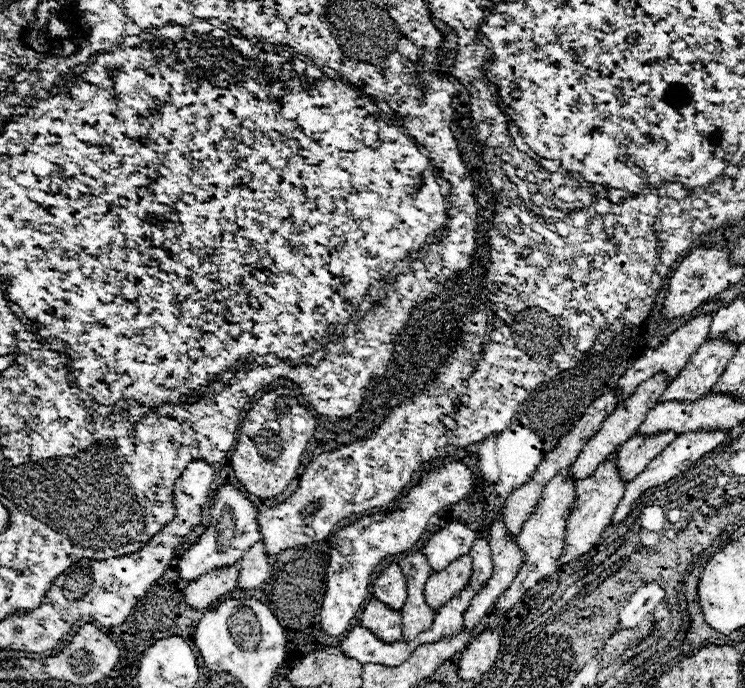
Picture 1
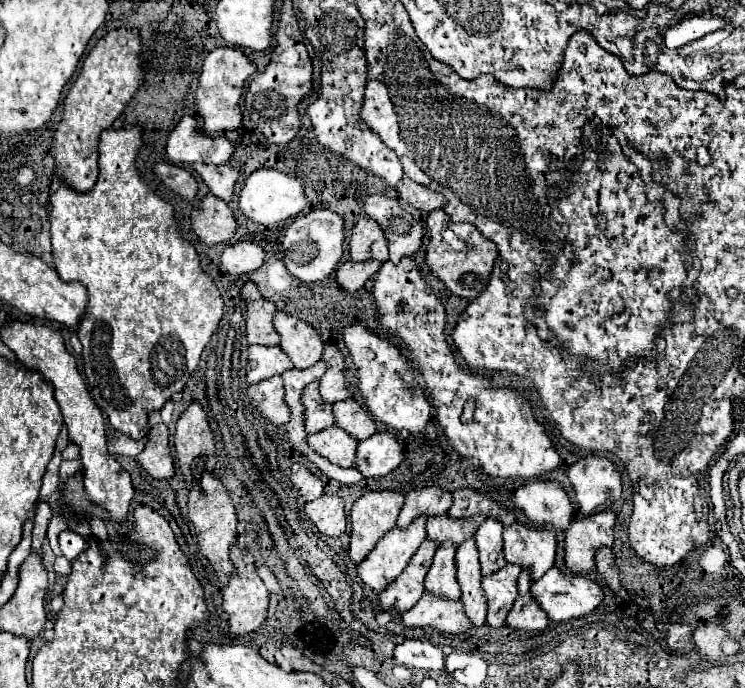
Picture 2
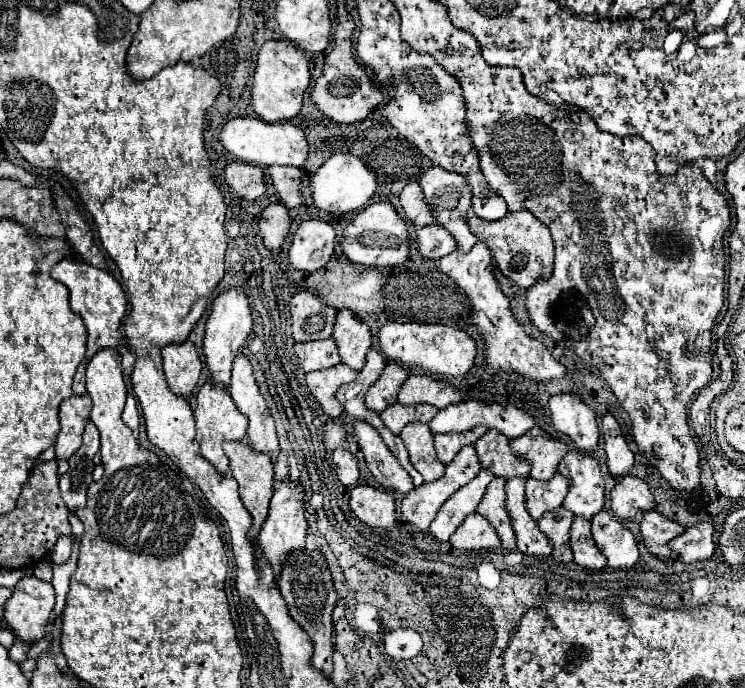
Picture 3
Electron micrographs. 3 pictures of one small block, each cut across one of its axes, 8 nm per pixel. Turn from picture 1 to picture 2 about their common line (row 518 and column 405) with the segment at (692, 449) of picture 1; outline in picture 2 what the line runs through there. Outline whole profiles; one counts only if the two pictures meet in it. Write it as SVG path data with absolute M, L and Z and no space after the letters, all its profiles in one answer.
M424 592L416 606L402 614L406 626L432 626L446 634L464 634L472 628L460 600L450 600L438 594Z

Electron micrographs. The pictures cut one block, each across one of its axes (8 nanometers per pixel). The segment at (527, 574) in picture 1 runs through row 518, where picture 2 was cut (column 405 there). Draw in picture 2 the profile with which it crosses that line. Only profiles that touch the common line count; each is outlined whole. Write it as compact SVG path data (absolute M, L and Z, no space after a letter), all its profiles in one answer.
M426 516L414 518L406 528L388 530L376 548L358 564L358 574L376 592L382 592L410 562L426 540Z

